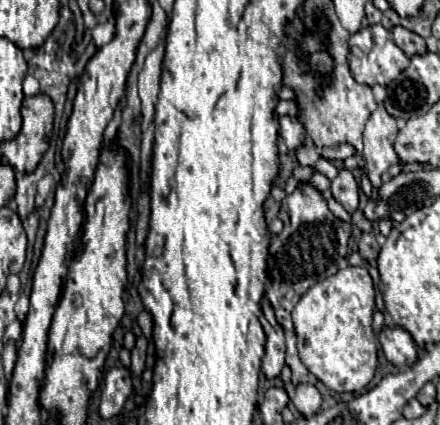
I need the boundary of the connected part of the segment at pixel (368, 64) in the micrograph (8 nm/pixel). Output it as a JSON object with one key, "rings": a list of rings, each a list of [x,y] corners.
{"rings":[[[369,25],[365,29],[359,29],[349,39],[349,67],[351,67],[351,75],[357,83],[387,85],[405,67],[409,67],[409,57],[393,43],[391,31],[387,31],[383,25]]]}

